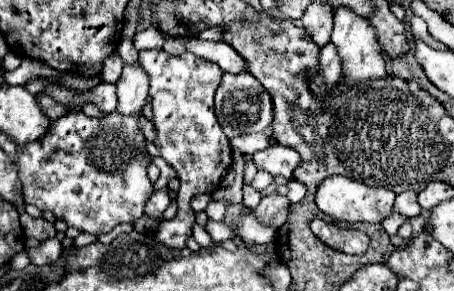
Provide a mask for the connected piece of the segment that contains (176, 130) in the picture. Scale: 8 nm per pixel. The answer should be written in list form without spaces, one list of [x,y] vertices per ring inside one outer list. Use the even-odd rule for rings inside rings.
[[[140,50],[138,62],[148,74],[150,84],[154,106],[152,124],[156,130],[154,144],[160,150],[160,156],[176,170],[180,180],[178,212],[172,220],[160,222],[154,240],[166,248],[182,250],[196,224],[190,200],[198,194],[214,194],[220,188],[226,168],[232,166],[232,148],[214,116],[214,94],[222,80],[222,70],[216,62],[204,60],[192,52],[170,56],[164,50]]]

